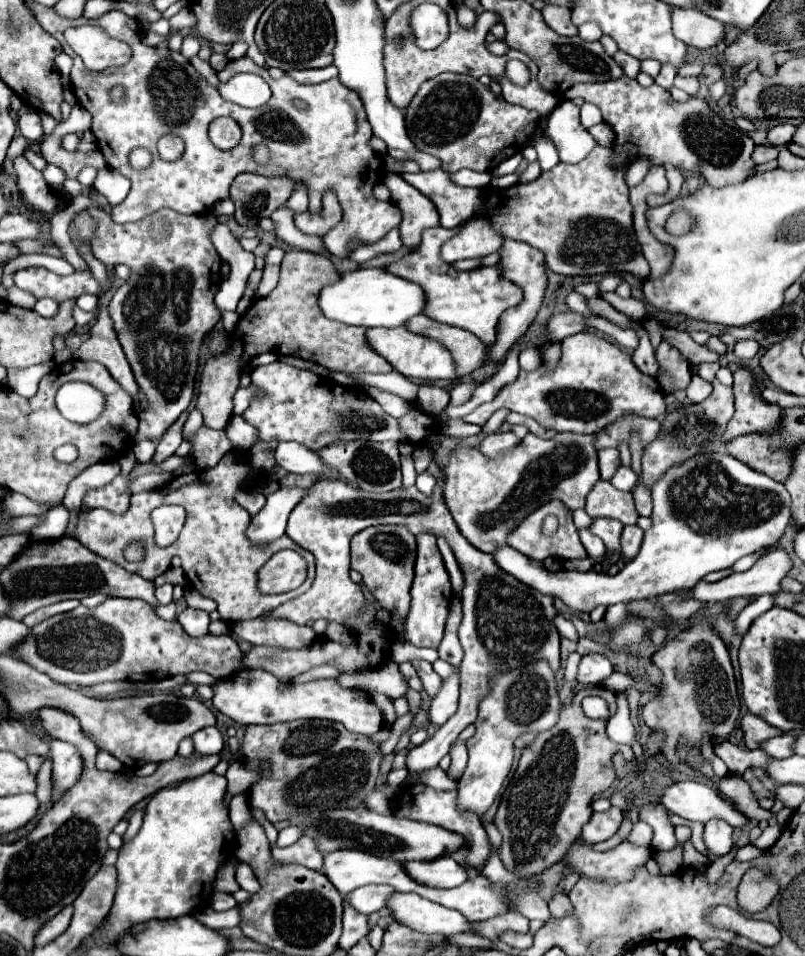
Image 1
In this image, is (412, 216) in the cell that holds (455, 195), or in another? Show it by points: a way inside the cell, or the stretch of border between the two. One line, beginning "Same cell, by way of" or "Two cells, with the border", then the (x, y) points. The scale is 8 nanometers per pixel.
Two cells, with the border (400, 174), (403, 180), (406, 180), (413, 188), (419, 190), (421, 194), (424, 194), (435, 204), (435, 208), (440, 216), (440, 225)

